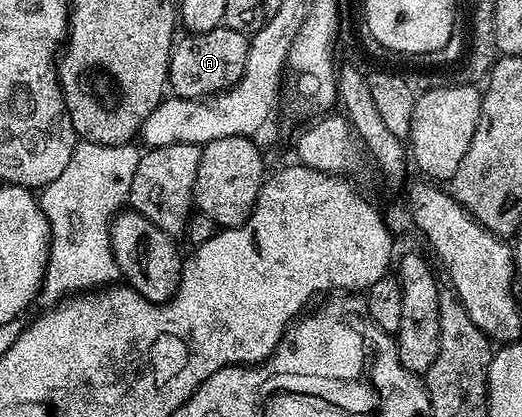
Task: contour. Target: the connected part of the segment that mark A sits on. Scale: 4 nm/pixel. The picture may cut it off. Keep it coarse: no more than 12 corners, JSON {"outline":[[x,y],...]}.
{"outline":[[185,35],[169,57],[174,97],[211,97],[243,75],[249,38]]}

